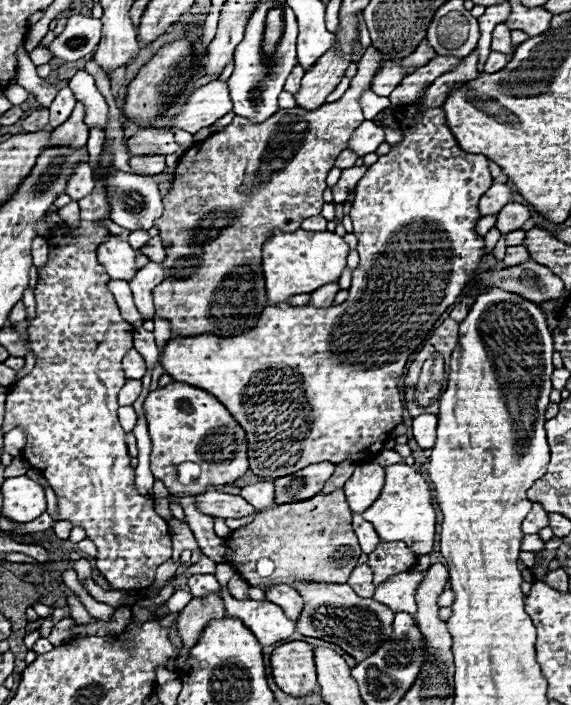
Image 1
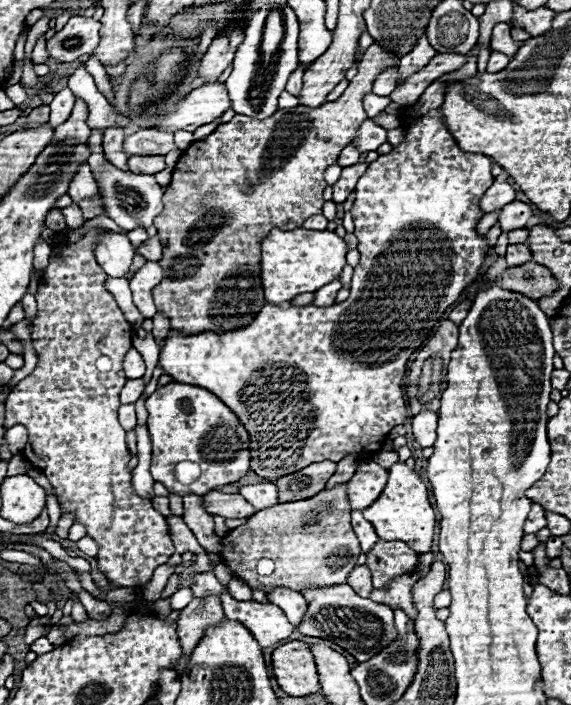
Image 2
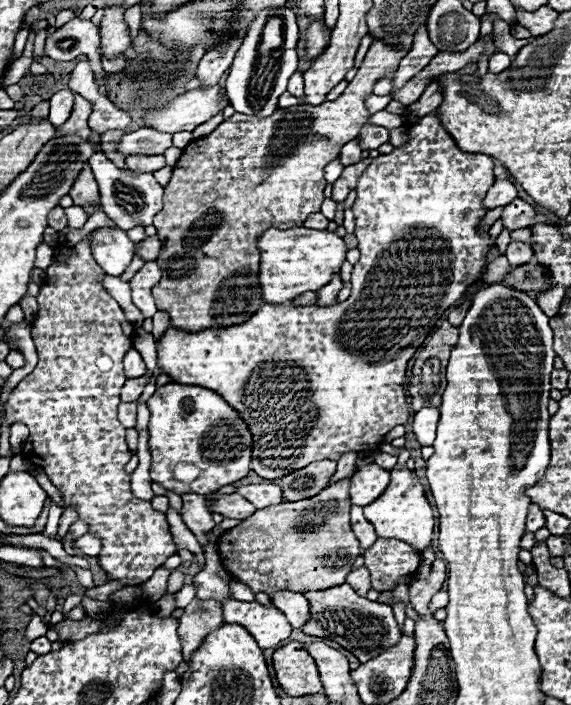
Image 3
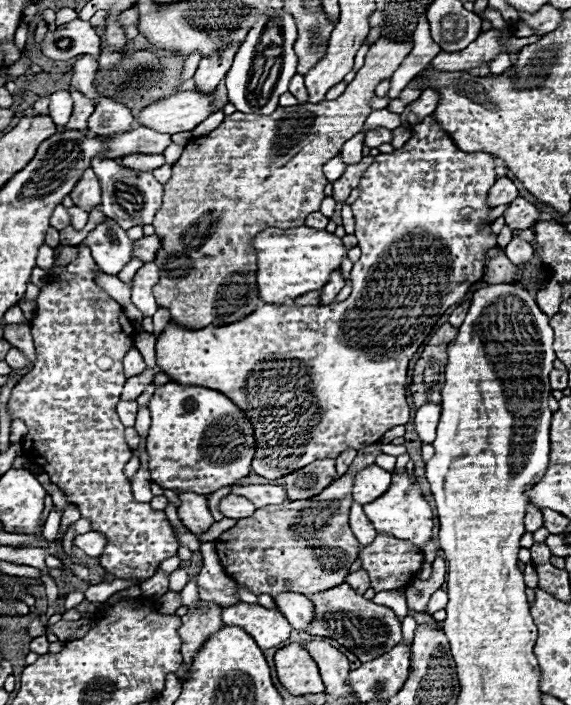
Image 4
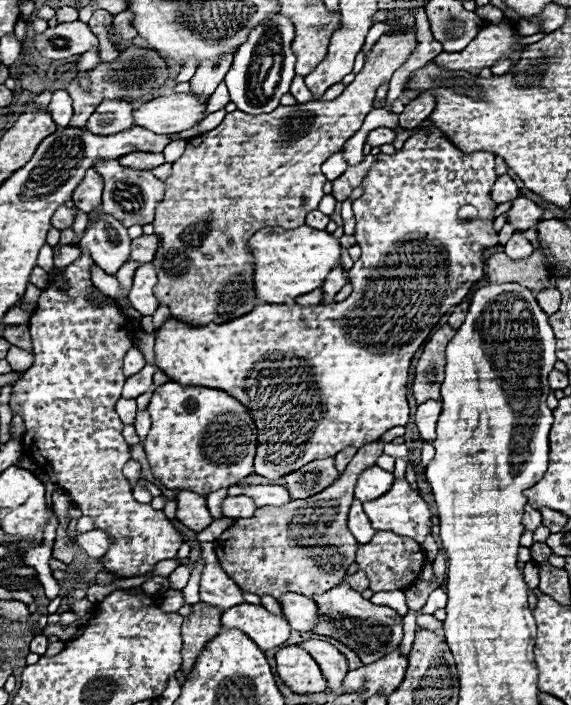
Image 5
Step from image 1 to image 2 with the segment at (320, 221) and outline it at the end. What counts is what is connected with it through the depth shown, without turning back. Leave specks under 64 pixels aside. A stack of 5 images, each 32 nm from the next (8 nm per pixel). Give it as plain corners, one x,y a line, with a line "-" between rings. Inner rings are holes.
316,214
316,216
310,216
302,226
306,230
326,230
326,224
328,224
328,220
322,214

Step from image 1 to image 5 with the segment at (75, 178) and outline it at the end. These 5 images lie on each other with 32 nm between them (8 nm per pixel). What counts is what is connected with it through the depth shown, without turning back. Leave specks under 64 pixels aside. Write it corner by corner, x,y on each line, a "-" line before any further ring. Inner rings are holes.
90,168
86,170
82,184
78,184
78,188
72,192
74,206
84,212
92,212
96,206
100,206
100,196
102,196
102,178
94,172
94,168

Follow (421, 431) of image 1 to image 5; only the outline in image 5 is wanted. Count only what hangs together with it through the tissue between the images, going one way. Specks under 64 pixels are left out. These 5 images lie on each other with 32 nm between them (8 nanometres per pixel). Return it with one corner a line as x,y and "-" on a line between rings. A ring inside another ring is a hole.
428,400
418,406
416,428
424,442
432,442
436,438
436,420
440,416
440,410
442,410
442,402
436,402
436,400

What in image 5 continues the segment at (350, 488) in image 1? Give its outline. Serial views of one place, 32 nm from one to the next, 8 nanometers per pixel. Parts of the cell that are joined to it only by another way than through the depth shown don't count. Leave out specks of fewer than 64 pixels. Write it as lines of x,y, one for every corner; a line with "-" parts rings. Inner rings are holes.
370,466
364,472
358,474
358,482
354,488
354,498
360,502
376,500
378,496
386,494
390,490
390,484
394,482
394,474
386,472
378,466

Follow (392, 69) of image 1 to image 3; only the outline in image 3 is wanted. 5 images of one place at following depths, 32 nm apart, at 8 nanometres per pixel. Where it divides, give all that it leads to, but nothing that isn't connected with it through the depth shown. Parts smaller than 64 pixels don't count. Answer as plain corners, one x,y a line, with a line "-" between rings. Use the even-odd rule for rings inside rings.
394,72
382,76
376,84
374,84
374,94
378,96
388,96
392,92
392,80
394,80

